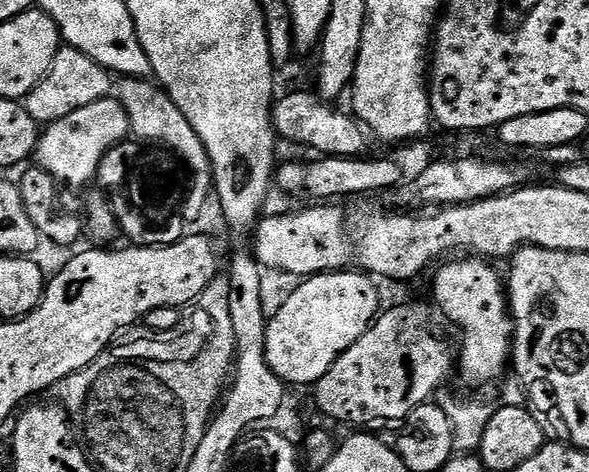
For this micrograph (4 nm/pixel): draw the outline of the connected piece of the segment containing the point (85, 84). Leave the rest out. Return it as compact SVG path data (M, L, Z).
M69 47L59 48L56 59L52 59L52 67L32 87L32 91L24 99L28 115L39 123L49 123L64 119L64 115L72 115L72 111L80 111L80 107L88 107L88 103L96 103L107 96L112 89L111 74L104 66L98 65L88 55Z

